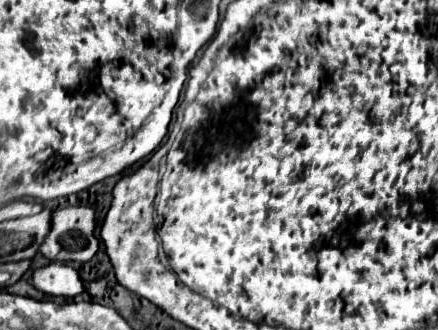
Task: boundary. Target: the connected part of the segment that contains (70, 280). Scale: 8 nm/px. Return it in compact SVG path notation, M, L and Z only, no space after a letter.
M50 262L32 272L32 286L50 296L78 296L84 292L84 282L72 266Z

